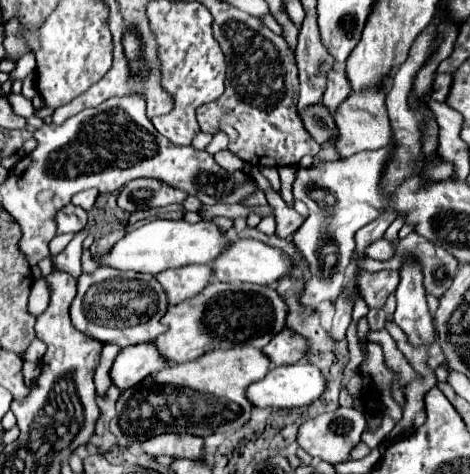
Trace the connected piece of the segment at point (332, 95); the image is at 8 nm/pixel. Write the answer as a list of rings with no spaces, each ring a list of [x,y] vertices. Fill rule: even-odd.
[[[333,68],[333,72],[329,72],[329,82],[323,98],[325,108],[329,108],[329,112],[335,114],[339,104],[343,104],[349,94],[351,94],[351,88],[349,88],[349,80],[345,80],[343,68]]]

